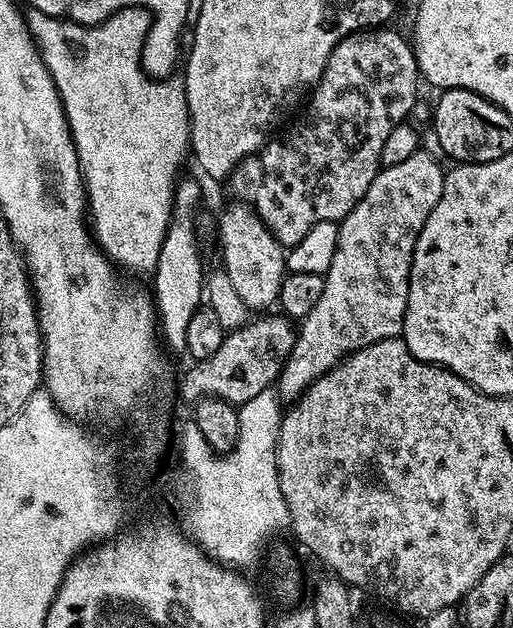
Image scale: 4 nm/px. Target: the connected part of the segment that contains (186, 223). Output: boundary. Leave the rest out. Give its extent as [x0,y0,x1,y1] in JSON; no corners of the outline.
[152,176,204,350]

